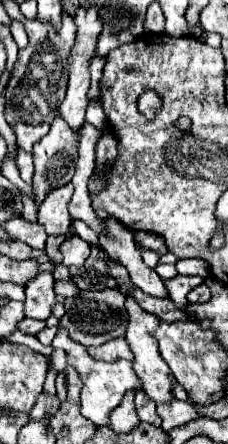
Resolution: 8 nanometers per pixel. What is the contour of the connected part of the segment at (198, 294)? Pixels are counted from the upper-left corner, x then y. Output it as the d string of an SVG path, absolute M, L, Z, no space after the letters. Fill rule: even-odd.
M201 283L199 287L195 287L195 289L191 289L187 293L187 299L189 299L189 303L205 303L205 301L209 301L211 299L209 287L205 283Z

